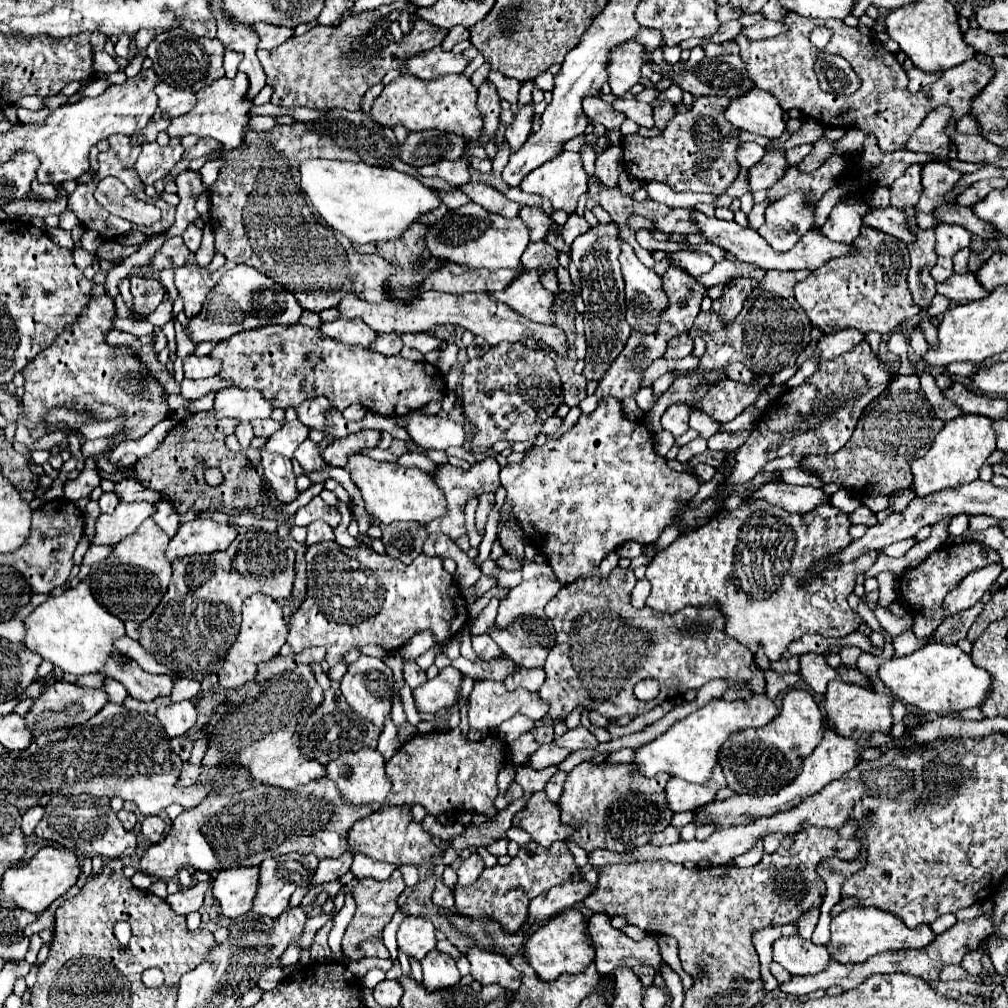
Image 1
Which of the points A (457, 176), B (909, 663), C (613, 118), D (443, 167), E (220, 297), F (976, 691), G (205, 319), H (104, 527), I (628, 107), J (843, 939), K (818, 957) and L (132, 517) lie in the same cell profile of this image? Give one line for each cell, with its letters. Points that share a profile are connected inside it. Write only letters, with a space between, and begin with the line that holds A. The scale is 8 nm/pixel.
A D
B F
C
E G
H L
I
J
K

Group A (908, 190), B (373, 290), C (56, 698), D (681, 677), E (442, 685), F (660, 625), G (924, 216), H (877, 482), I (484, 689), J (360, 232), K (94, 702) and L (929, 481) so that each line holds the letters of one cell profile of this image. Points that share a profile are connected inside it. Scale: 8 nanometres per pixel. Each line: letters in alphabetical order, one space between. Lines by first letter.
A
B
C K
D F
E
G
H
I
J
L

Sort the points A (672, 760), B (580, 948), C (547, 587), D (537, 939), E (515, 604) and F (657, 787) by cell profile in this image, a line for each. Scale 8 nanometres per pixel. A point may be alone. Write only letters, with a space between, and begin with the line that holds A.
A
B D
C E
F

